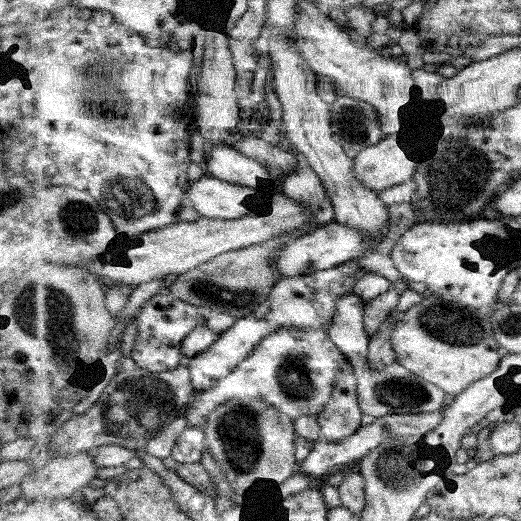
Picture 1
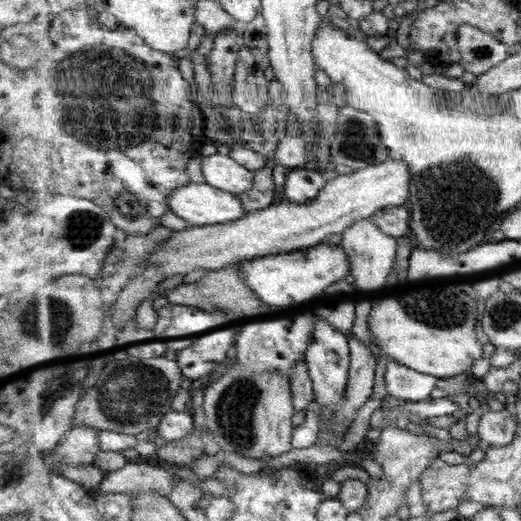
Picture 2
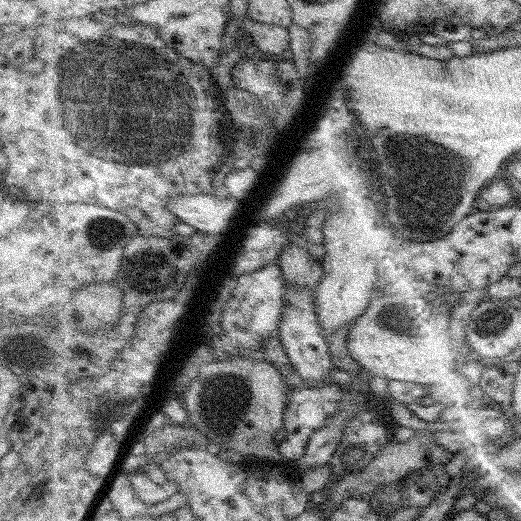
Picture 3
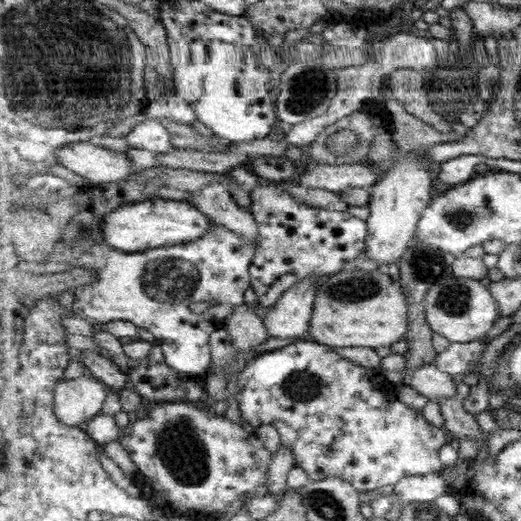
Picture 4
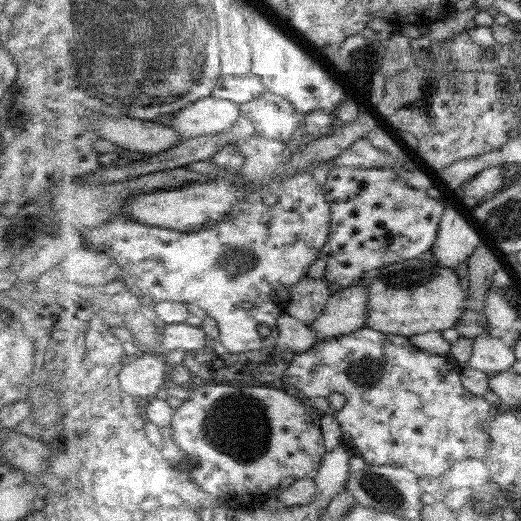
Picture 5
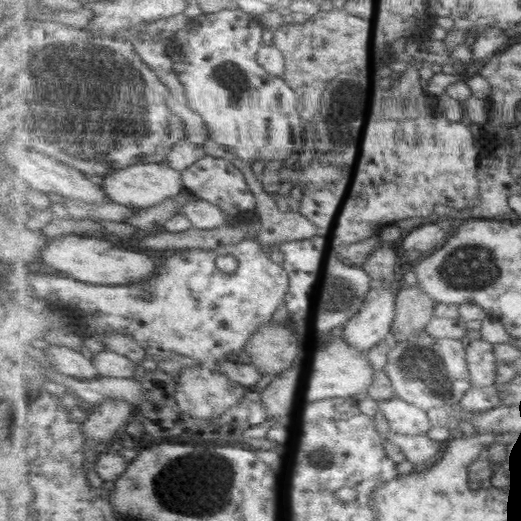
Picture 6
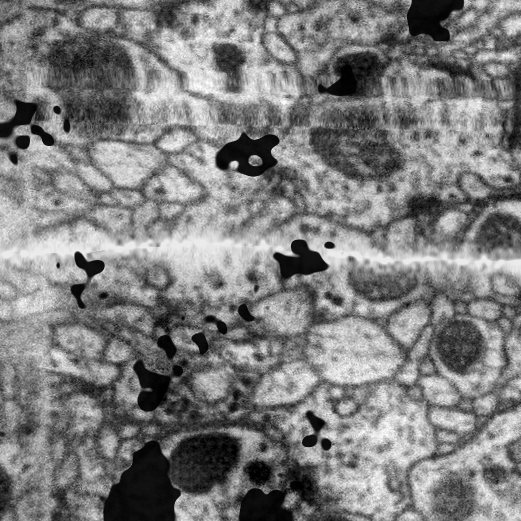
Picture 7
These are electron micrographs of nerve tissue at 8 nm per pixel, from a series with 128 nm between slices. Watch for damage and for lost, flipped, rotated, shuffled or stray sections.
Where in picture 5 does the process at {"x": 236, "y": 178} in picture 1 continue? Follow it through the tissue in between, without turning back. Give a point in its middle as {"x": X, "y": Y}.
{"x": 210, "y": 115}

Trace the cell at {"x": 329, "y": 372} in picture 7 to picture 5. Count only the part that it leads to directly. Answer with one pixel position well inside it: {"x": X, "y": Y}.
{"x": 409, "y": 298}

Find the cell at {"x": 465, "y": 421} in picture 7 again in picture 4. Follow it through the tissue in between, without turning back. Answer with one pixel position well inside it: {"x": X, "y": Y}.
{"x": 461, "y": 423}

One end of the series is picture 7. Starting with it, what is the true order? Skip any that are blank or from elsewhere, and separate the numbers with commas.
7, 6, 5, 4, 3, 2, 1

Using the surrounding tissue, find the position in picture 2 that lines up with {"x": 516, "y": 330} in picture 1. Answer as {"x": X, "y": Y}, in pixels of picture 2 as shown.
{"x": 512, "y": 317}

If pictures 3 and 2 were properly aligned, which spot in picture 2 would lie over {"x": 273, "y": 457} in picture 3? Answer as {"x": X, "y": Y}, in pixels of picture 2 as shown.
{"x": 284, "y": 449}

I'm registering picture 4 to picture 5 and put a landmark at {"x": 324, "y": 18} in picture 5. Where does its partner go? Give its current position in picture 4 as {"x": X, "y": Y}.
{"x": 279, "y": 11}

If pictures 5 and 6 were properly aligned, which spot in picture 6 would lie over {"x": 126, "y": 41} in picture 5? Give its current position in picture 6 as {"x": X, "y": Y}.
{"x": 77, "y": 102}

